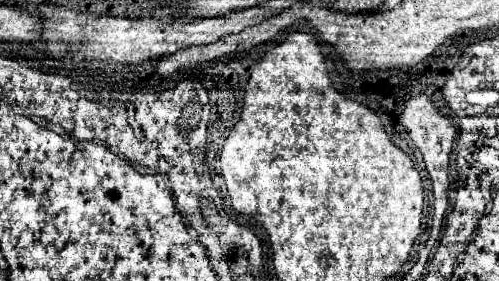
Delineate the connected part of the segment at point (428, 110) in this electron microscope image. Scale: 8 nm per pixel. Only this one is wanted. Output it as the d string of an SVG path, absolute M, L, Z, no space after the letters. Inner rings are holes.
M412 96L405 105L403 114L401 114L401 124L407 128L407 132L411 134L413 144L421 150L425 166L429 170L429 176L433 180L433 190L437 190L437 194L433 194L436 205L434 210L446 210L448 204L449 162L451 162L451 152L453 152L453 142L457 138L457 126L455 120L451 116L443 116L441 110L435 106L434 102L428 96ZM447 142L451 142L451 146L447 146Z

